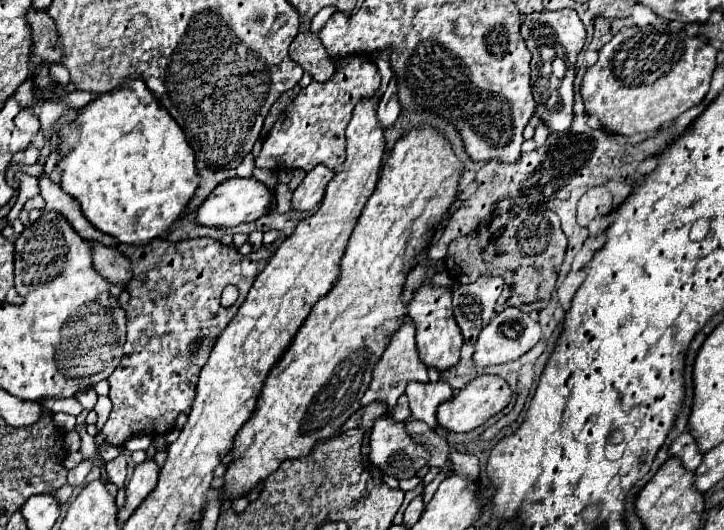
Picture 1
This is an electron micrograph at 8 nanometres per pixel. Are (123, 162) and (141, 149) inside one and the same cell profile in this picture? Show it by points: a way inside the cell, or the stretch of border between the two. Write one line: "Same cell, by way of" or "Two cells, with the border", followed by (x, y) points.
Same cell, by way of (121, 151)

